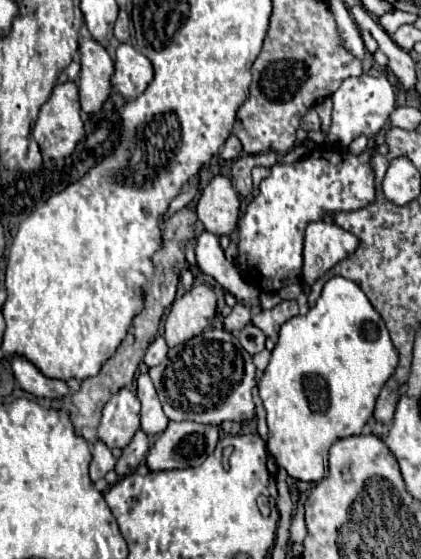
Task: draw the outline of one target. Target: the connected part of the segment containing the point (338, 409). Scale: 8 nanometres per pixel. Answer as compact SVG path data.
M330 279L324 285L318 303L304 317L292 317L282 325L280 339L258 385L270 435L268 451L278 467L284 467L294 479L320 481L328 469L330 445L342 437L362 433L362 427L374 413L378 393L392 377L396 365L398 355L392 347L386 325L364 291L350 279Z

